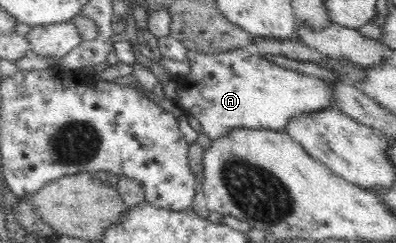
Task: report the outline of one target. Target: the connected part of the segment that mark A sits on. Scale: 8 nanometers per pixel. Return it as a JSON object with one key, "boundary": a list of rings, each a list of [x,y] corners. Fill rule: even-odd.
{"boundary":[[[253,48],[228,49],[224,53],[187,53],[189,73],[172,95],[175,106],[199,120],[204,137],[215,140],[234,128],[284,131],[289,119],[334,108],[332,83],[283,68],[261,57]]]}

